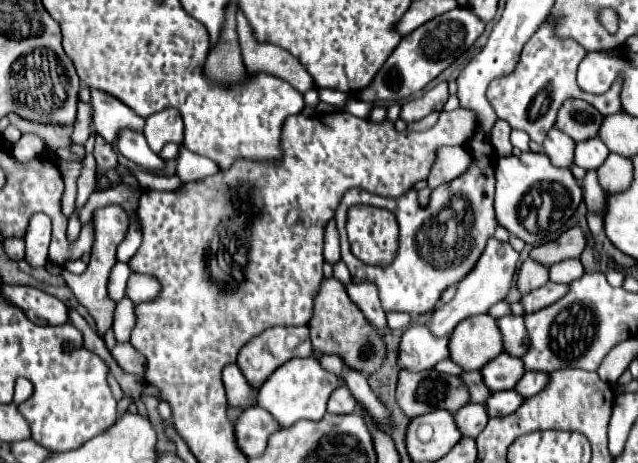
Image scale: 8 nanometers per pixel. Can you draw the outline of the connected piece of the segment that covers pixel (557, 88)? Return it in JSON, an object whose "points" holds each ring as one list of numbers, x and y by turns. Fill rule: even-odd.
{"points":[[554,16,546,18,544,24,536,30,536,34,532,34,532,38,524,44,522,58,520,58,520,64,516,66,516,70,510,76,504,76,504,78,490,82,490,86,486,90,486,98,492,104,498,118,506,120,512,128,528,132,530,140,534,140,538,144,544,142,548,130,556,122,556,114,558,114,560,106,568,98,586,100,588,104,592,104,604,116,618,114,622,110,622,104,620,104,622,78,618,78,612,84,612,88,602,96,586,94,578,88,576,68,588,52,572,38,556,36,554,26,558,26,558,18,554,18]]}

